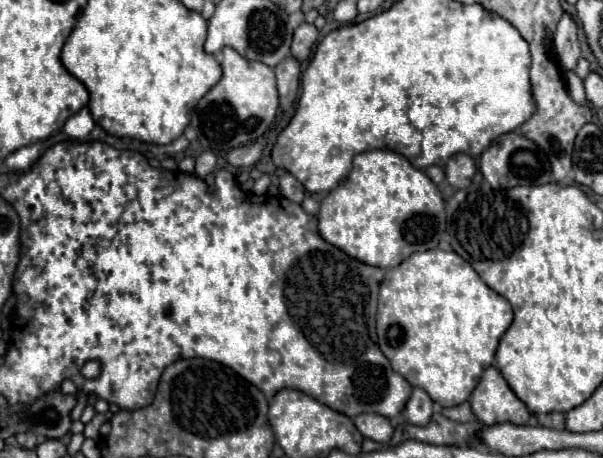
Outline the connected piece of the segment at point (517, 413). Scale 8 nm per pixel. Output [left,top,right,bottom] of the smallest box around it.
[470,367,530,425]

